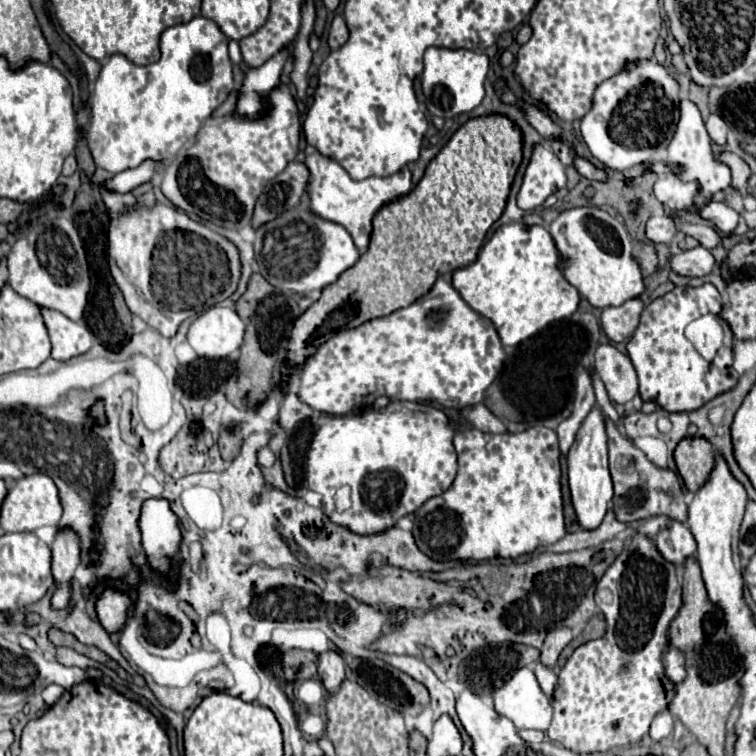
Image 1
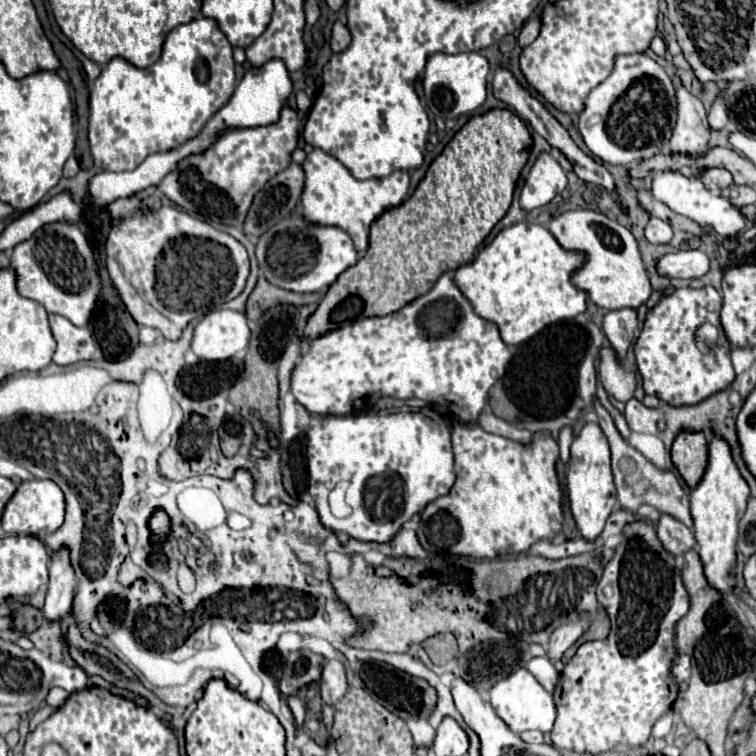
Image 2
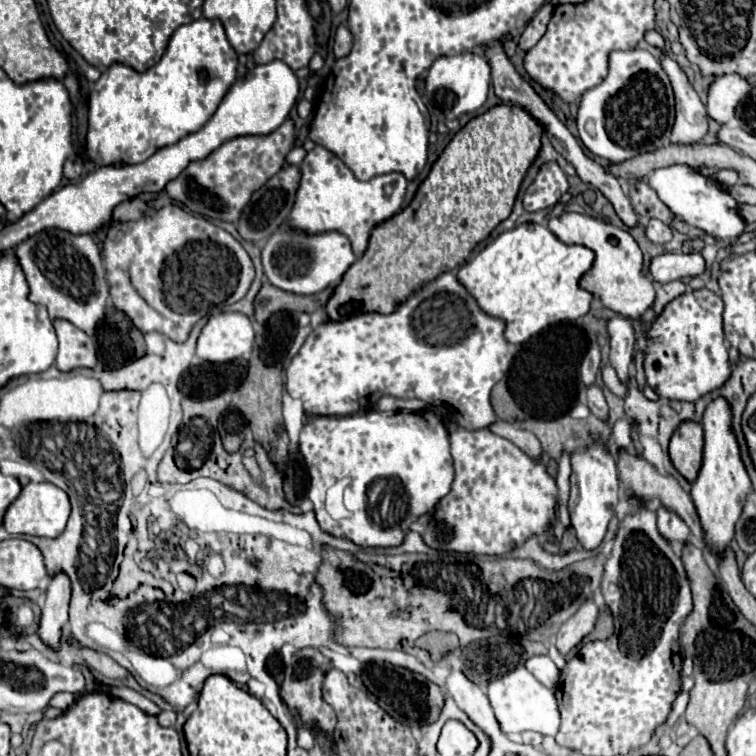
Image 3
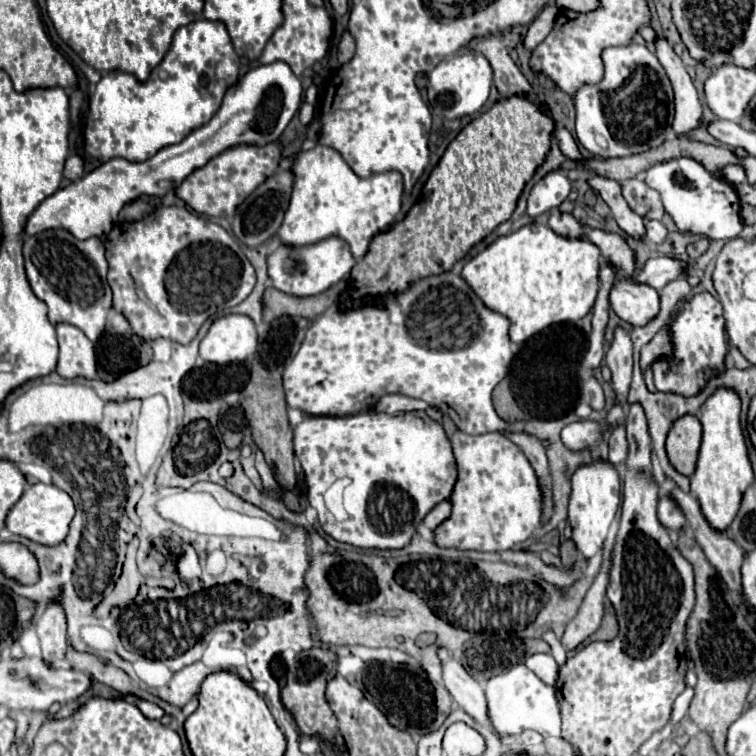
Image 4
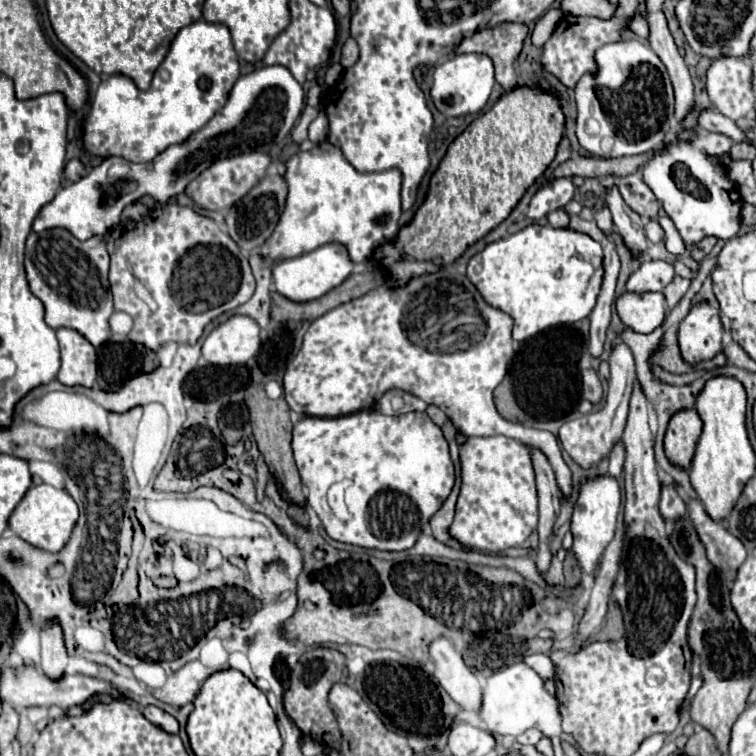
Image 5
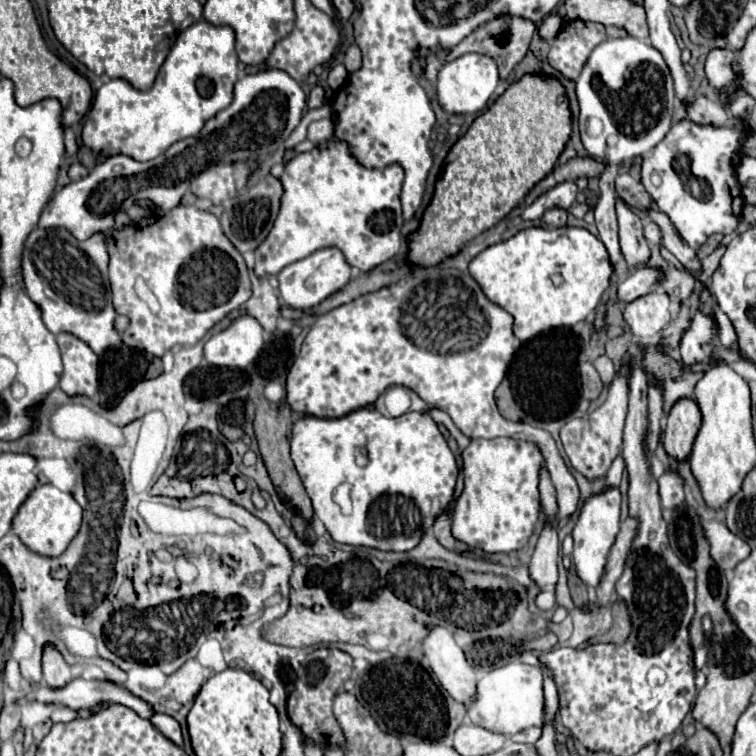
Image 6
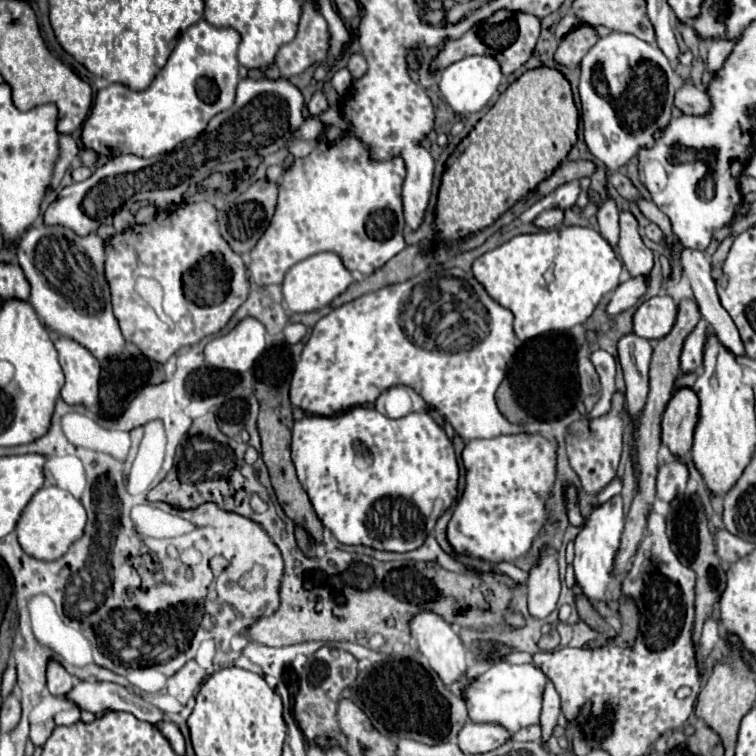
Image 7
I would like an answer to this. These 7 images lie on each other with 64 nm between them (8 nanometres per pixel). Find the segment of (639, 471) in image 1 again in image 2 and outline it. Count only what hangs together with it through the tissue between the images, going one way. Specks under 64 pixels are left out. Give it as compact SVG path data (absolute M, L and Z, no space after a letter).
M596 400L594 410L598 416L598 424L604 430L608 442L610 442L610 454L612 454L612 474L614 474L614 484L620 496L622 508L628 512L636 512L642 504L654 506L662 514L672 514L676 520L684 522L686 526L692 526L692 516L690 516L690 502L688 496L684 494L678 478L670 470L658 470L650 460L646 460L636 448L632 448L616 430L612 416L602 408L602 404Z

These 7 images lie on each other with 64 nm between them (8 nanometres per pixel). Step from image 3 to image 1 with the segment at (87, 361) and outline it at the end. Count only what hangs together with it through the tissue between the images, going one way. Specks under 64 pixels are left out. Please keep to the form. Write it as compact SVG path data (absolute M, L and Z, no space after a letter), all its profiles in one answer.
M40 308L40 312L52 342L52 358L68 360L84 354L92 346L92 334L84 324L66 318L58 310Z

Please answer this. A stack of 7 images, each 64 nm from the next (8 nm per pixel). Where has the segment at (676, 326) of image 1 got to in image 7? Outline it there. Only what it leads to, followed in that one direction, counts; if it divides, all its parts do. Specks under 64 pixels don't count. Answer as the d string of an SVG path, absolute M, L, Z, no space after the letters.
M704 318L696 324L696 328L686 336L684 346L682 346L682 372L696 372L702 368L702 358L704 358L704 340L708 338L708 324Z

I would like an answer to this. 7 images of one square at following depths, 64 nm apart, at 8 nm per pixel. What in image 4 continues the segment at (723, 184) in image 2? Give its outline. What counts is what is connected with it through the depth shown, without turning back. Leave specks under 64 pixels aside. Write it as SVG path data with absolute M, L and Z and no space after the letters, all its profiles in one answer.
M728 166L728 168L724 168L722 170L722 176L724 176L724 180L728 180L728 184L732 184L732 186L736 186L736 184L742 184L744 180L746 180L746 174L744 174L744 168L742 166Z

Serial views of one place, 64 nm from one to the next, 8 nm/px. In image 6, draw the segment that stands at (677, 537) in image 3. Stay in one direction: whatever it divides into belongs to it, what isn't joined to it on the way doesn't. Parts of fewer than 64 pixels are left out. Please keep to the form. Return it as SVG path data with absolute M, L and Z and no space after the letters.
M666 470L658 478L658 488L660 488L660 498L662 498L664 510L676 510L678 506L684 504L684 482L676 472Z

